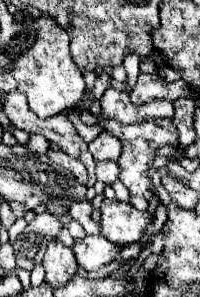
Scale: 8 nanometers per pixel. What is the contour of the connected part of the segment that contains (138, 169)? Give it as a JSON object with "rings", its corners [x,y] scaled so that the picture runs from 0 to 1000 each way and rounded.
{"rings":[[[790,397],[790,404],[730,404],[710,418],[610,418],[580,404],[510,404],[510,424],[530,444],[560,444],[580,465],[610,471],[610,525],[590,532],[590,559],[600,559],[600,613],[640,633],[650,653],[710,660],[740,680],[760,680],[780,667],[770,653],[770,626],[760,626],[760,599],[740,593],[740,566],[760,559],[760,539],[780,525],[780,505],[800,492],[880,492],[890,485],[890,438],[870,424],[860,404],[830,397]]]}

